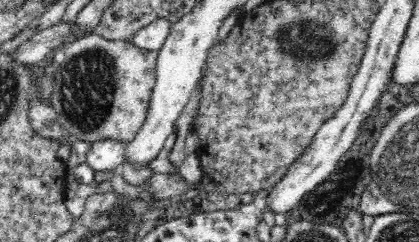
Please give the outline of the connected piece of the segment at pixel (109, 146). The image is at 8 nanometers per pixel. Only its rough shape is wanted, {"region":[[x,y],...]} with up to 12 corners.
{"region":[[92,142],[86,162],[97,173],[125,164],[127,142]]}

